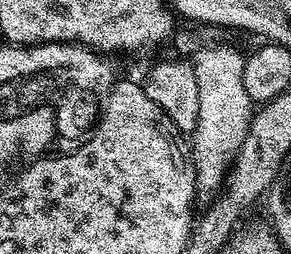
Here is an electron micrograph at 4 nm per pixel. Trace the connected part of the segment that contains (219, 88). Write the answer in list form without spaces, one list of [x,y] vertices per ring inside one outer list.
[[[228,43],[203,47],[195,52],[192,63],[194,77],[198,80],[198,125],[190,133],[190,158],[192,168],[196,170],[197,192],[201,196],[212,197],[225,186],[230,175],[230,164],[236,160],[242,141],[246,141],[254,104],[242,82],[245,52],[240,52]]]

